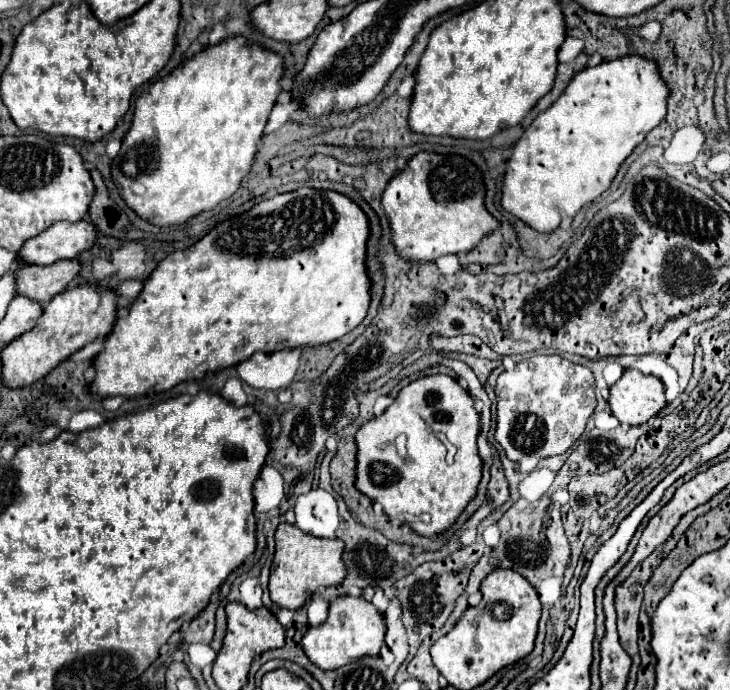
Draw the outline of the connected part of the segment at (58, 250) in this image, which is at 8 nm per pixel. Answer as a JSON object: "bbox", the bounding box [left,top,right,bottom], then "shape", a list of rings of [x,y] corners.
{"bbox":[18,220,98,264],"shape":[[[92,220],[56,222],[48,232],[28,240],[18,252],[26,264],[54,264],[60,258],[76,258],[96,244],[98,226]]]}

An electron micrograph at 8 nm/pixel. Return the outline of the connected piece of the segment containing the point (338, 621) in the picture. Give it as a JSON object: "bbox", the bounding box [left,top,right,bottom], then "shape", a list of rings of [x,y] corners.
{"bbox":[302,596,386,670],"shape":[[[340,596],[330,602],[328,618],[322,626],[310,626],[302,638],[302,648],[310,662],[322,670],[338,670],[362,656],[378,656],[386,638],[386,624],[382,614],[374,608],[372,602],[366,602],[362,596]]]}

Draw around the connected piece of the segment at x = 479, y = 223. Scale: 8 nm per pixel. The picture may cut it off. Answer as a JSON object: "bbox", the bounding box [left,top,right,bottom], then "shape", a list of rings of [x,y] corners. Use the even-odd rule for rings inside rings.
{"bbox":[382,152,500,260],"shape":[[[418,152],[408,162],[408,166],[388,182],[388,188],[384,190],[382,196],[382,206],[388,214],[392,240],[398,254],[406,260],[436,260],[438,256],[446,254],[470,252],[482,242],[486,234],[500,228],[500,222],[486,210],[484,198],[486,198],[484,174],[472,160],[458,154],[442,156],[436,152]]]}

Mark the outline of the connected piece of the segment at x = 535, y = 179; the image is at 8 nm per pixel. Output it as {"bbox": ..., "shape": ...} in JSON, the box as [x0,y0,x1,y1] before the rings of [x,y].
{"bbox":[502,54,670,232],"shape":[[[628,54],[578,72],[564,94],[540,114],[516,142],[506,164],[502,208],[528,222],[528,226],[538,232],[552,232],[560,226],[562,218],[574,218],[584,204],[590,204],[610,188],[622,162],[646,138],[646,134],[666,118],[668,96],[670,90],[662,80],[654,58]]]}

